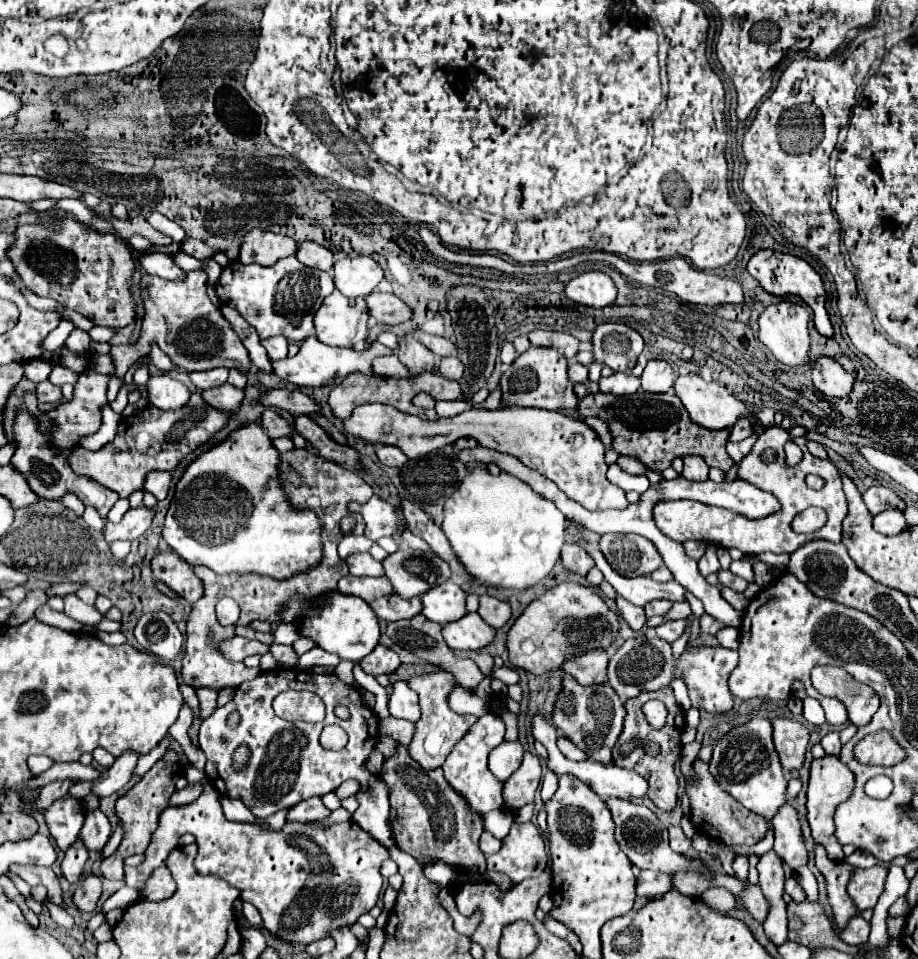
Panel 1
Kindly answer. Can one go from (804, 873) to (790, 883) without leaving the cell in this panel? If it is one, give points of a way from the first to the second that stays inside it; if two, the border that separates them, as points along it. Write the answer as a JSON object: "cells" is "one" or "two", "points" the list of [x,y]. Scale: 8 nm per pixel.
{"cells":"two","points":[[793,877],[803,887],[803,890],[807,895],[808,901]]}

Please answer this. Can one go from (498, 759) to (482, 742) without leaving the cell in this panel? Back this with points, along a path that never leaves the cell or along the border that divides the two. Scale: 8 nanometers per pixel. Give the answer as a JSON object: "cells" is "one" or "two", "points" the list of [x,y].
{"cells":"two","points":[[503,783],[497,780],[491,770],[489,770],[488,757],[491,750],[494,750],[505,740]]}

